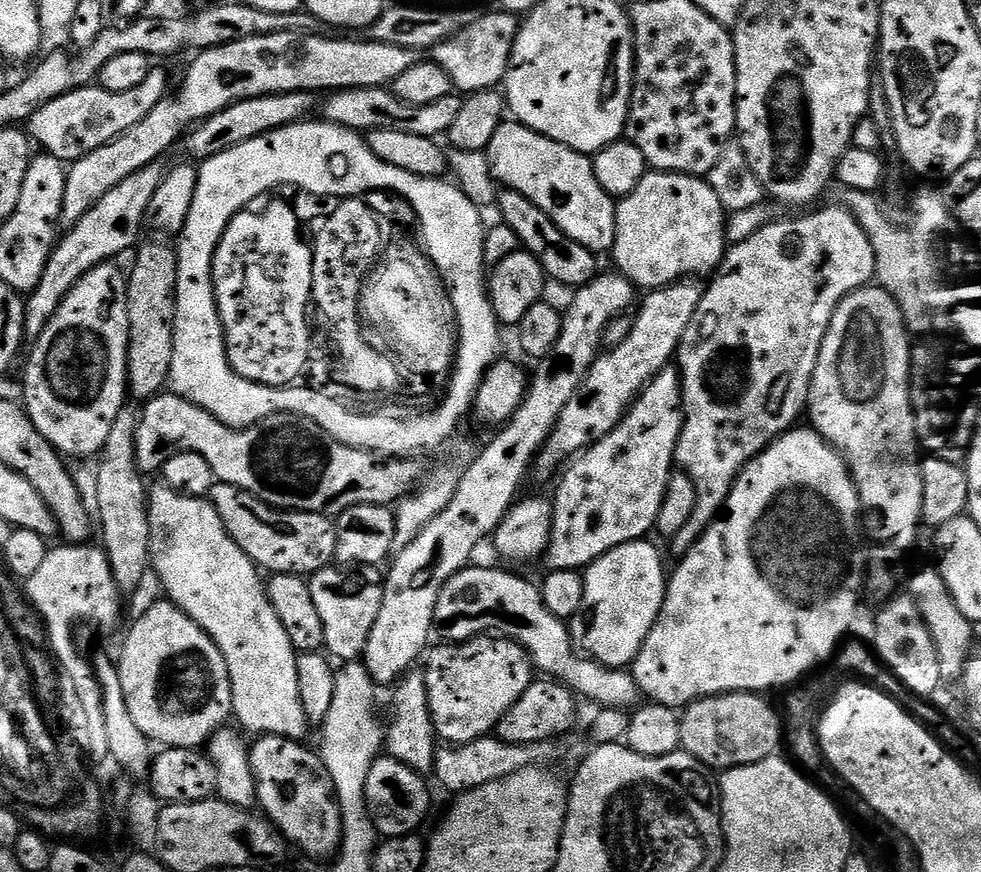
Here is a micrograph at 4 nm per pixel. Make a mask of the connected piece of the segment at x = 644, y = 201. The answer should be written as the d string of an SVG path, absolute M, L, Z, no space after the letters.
M649 171L638 186L616 206L616 237L610 253L616 259L619 275L632 281L640 290L665 288L685 278L700 278L707 272L715 273L723 265L726 251L726 213L718 195L699 176L686 176L682 172Z

